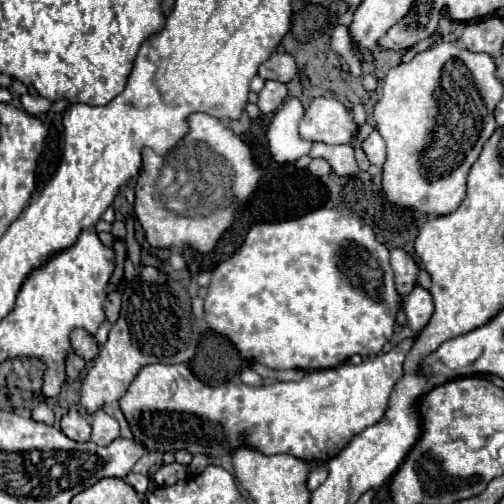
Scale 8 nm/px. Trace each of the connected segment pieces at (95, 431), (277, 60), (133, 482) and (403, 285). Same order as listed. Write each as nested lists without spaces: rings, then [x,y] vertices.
[[[102,410],[92,414],[92,438],[90,440],[94,444],[108,446],[118,436],[120,436],[120,428],[118,428],[118,422],[112,416],[104,414]]]
[[[274,52],[262,66],[260,66],[260,78],[264,80],[276,80],[282,84],[288,84],[290,80],[294,80],[298,68],[296,68],[296,60],[292,54],[288,52]]]
[[[128,474],[128,476],[126,476],[126,482],[128,482],[140,496],[144,496],[144,494],[148,492],[148,486],[150,486],[150,480],[148,480],[146,476],[142,476],[142,474]]]
[[[402,248],[390,250],[390,264],[392,264],[392,270],[394,270],[394,280],[396,280],[398,294],[406,296],[416,286],[418,266],[412,260],[412,256],[408,252],[404,252]]]

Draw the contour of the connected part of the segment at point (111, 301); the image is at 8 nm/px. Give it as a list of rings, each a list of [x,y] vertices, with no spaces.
[[[114,290],[108,294],[106,302],[104,302],[104,312],[110,324],[114,324],[118,320],[118,312],[120,312],[120,294]]]

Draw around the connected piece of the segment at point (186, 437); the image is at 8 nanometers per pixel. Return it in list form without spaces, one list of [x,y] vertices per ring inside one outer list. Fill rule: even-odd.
[[[406,338],[400,344],[396,344],[390,352],[364,360],[360,364],[340,364],[334,368],[312,370],[306,372],[300,382],[274,382],[258,388],[234,382],[208,386],[200,378],[196,378],[186,364],[148,364],[138,372],[138,376],[118,402],[124,418],[130,424],[134,440],[138,440],[144,448],[152,452],[164,454],[188,450],[194,456],[204,454],[210,458],[220,458],[226,452],[236,452],[244,444],[248,448],[262,452],[264,456],[292,454],[304,462],[328,462],[356,434],[382,420],[388,408],[388,396],[396,380],[402,376],[402,364],[412,344],[414,338]]]

